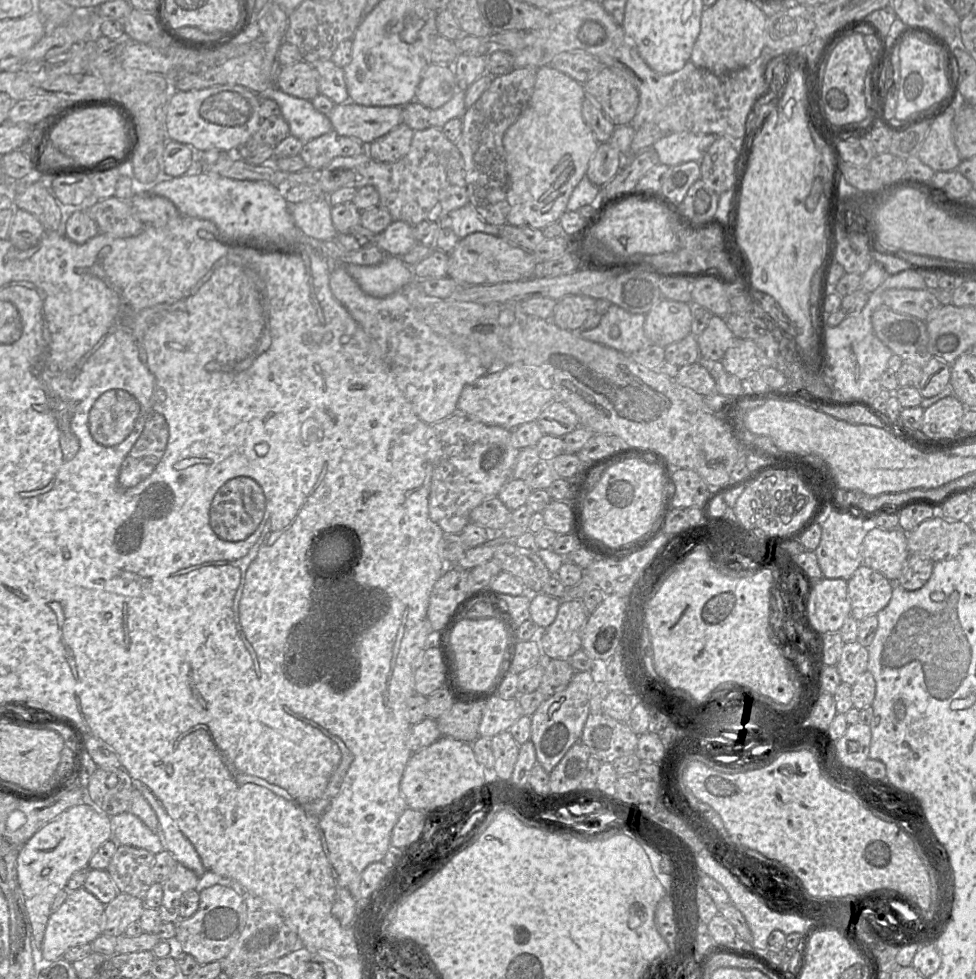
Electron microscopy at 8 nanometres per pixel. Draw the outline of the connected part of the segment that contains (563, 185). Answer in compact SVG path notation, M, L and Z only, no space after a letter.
M549 65L537 68L532 95L520 116L506 130L503 137L508 175L506 192L509 204L508 224L543 229L558 221L567 210L569 197L585 176L588 163L599 145L582 116L582 102L585 95L584 85L569 75Z

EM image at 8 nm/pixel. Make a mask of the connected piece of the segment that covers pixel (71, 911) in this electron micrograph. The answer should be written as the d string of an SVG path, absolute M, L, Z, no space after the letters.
M81 887L70 891L64 903L49 916L41 944L42 962L63 958L64 953L77 945L93 942L105 929L105 905Z

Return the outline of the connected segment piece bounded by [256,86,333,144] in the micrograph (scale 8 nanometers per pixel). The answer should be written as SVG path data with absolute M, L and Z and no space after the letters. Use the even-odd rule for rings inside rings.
M276 86L256 94L261 100L268 98L278 104L280 115L288 123L289 134L303 144L333 129L328 116L317 111L309 100L291 96Z

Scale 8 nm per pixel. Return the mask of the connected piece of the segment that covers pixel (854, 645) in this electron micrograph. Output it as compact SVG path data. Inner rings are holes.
M857 641L845 643L836 665L841 681L853 686L867 670L868 650Z

